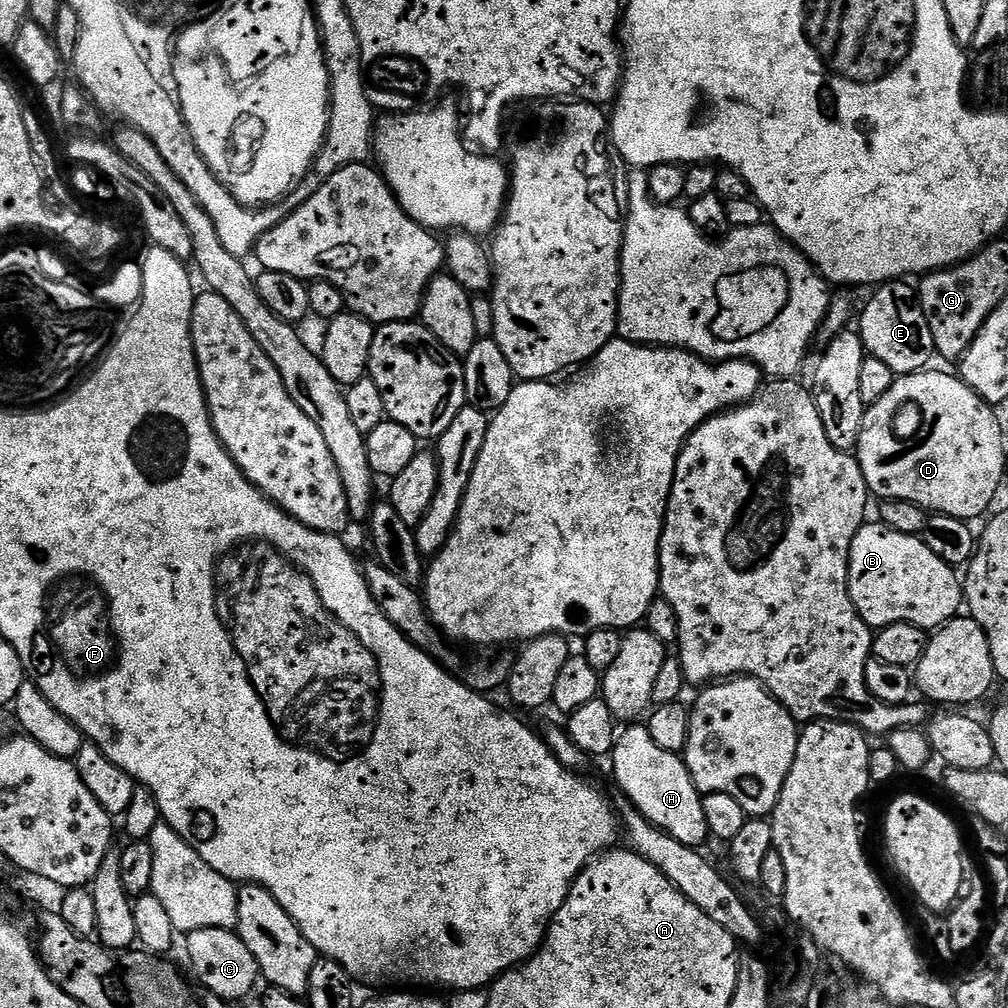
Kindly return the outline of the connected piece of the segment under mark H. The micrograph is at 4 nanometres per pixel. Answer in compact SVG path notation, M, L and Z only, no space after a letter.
M628 726L619 733L615 748L610 753L612 772L616 775L616 784L625 792L627 799L646 817L654 827L660 828L668 836L673 836L688 848L699 849L700 844L709 843L706 814L702 814L702 793L694 786L688 767L677 753L662 750L654 738L650 738L650 730L646 726Z

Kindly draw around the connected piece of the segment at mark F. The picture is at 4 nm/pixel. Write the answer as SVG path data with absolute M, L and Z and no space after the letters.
M64 572L52 584L44 584L44 600L40 600L40 620L36 620L36 660L26 673L38 683L44 668L64 668L72 676L72 684L88 684L88 680L108 680L120 668L124 644L116 632L116 616L112 616L112 596L104 588L104 580L96 580L92 572Z

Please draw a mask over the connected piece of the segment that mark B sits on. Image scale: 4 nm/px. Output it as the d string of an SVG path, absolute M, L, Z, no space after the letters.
M865 522L854 534L854 542L848 555L848 593L854 602L857 614L868 623L868 627L879 630L897 624L910 622L925 630L943 628L962 608L962 580L957 569L942 562L920 536L898 534L879 522Z

